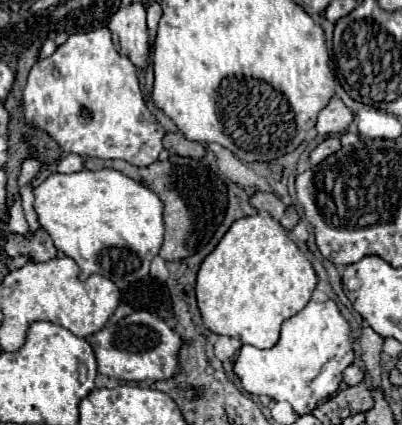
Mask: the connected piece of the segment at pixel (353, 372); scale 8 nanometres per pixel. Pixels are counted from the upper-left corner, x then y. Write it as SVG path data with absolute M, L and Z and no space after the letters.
M350 364L350 366L342 372L342 376L344 376L344 382L346 382L348 386L354 386L354 384L358 384L358 382L364 380L364 372L362 372L356 364Z

